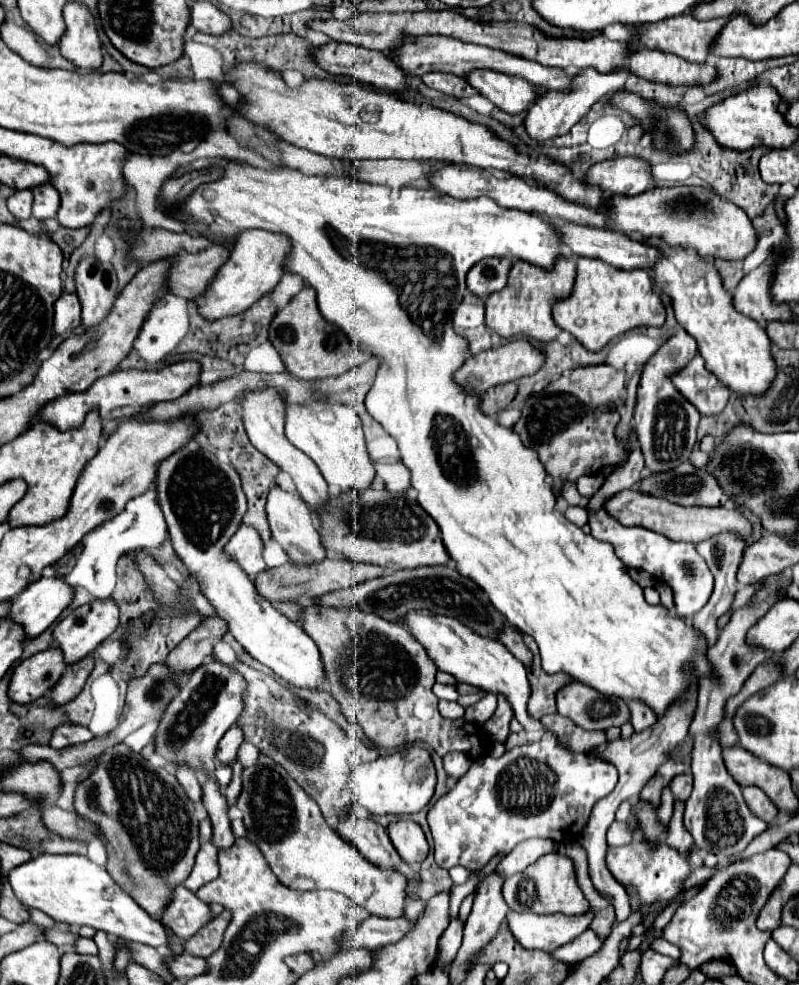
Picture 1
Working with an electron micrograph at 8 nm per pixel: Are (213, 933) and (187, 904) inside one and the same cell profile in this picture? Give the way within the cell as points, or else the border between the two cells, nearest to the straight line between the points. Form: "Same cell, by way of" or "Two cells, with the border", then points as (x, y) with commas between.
Two cells, with the border (187, 940), (191, 939), (191, 937), (196, 936), (196, 934), (205, 925), (208, 925), (213, 918)

